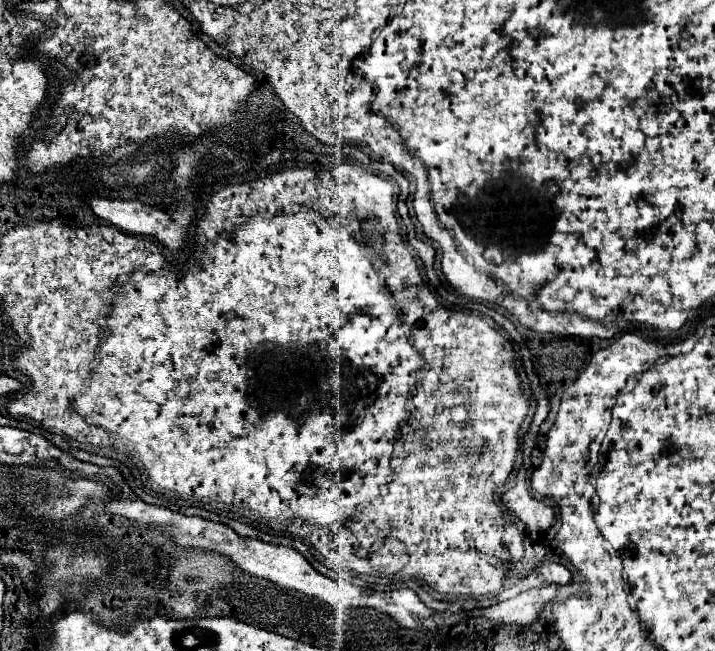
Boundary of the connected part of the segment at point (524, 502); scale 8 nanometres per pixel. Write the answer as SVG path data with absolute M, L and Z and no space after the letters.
M523 470L517 472L515 486L511 486L501 496L501 500L521 522L525 522L527 530L531 530L531 532L533 530L545 530L553 522L553 508L541 506L541 500L537 500L529 494L529 486L525 482Z

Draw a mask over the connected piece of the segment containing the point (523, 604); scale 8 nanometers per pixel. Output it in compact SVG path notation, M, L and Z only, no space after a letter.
M557 584L543 586L539 590L527 590L507 602L487 608L487 618L503 624L519 624L519 626L531 624L537 620L541 608L547 602L555 600L555 592L557 592Z

